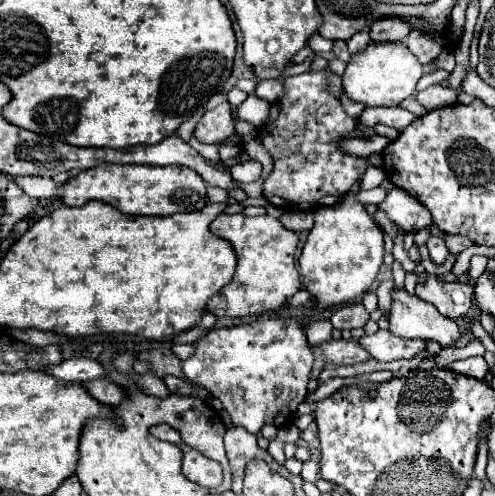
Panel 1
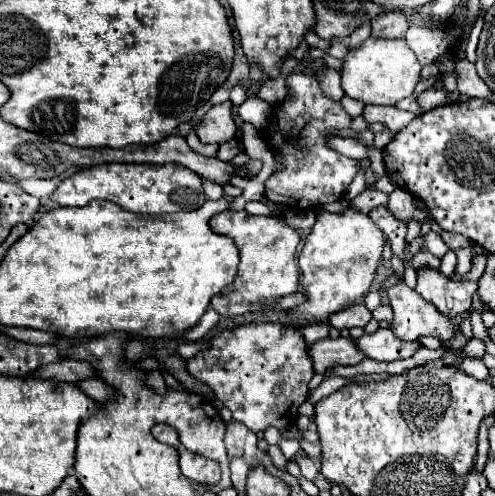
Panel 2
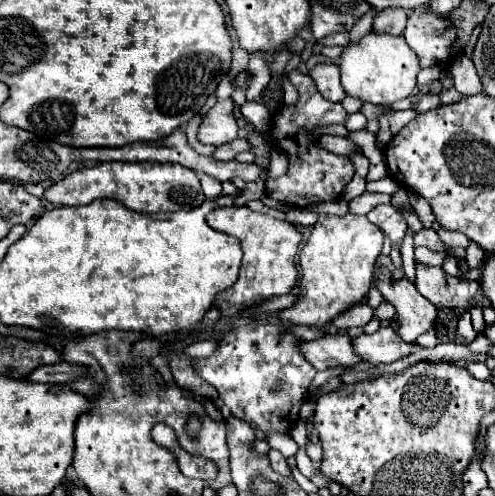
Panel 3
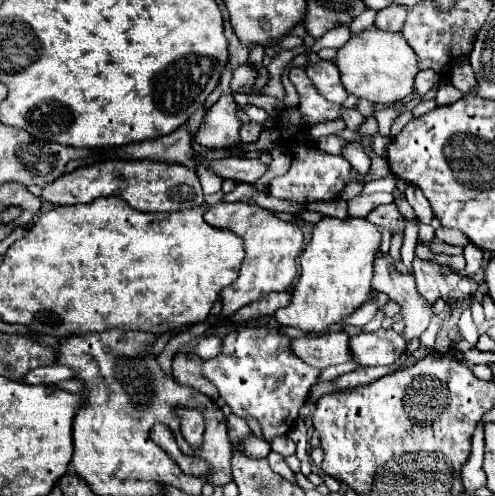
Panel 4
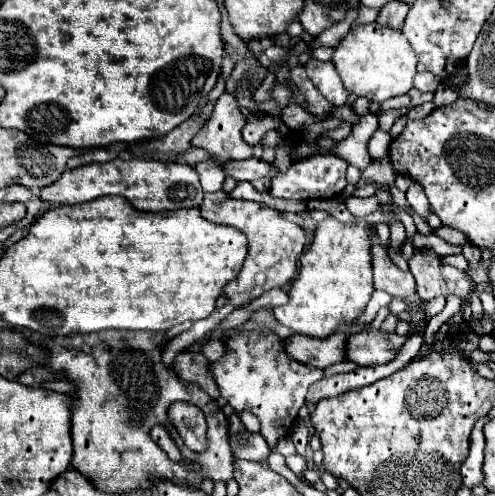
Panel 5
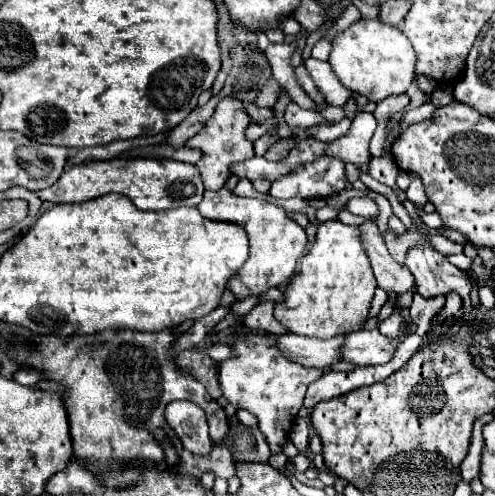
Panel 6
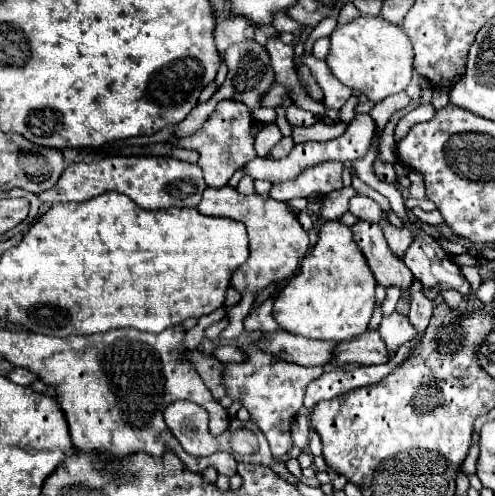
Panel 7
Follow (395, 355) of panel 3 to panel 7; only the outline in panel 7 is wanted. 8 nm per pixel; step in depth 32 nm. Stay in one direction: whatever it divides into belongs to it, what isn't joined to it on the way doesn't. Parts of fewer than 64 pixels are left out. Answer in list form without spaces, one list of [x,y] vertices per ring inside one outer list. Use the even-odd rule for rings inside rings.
[[[368,330],[364,336],[356,336],[356,340],[348,340],[348,344],[340,344],[334,350],[334,360],[330,362],[332,366],[342,366],[342,364],[360,364],[360,366],[370,366],[370,364],[384,364],[388,362],[390,354],[386,348],[386,342],[378,334],[378,330]]]

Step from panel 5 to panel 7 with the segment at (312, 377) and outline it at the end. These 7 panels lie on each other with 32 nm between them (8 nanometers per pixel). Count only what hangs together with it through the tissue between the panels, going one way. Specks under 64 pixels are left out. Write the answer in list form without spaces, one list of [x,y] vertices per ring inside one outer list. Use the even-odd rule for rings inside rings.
[[[252,336],[246,344],[240,344],[238,348],[244,352],[246,360],[240,364],[236,362],[224,364],[222,378],[226,396],[232,402],[242,402],[242,406],[250,412],[254,424],[266,436],[272,454],[282,456],[292,448],[290,426],[294,416],[302,408],[306,386],[318,376],[322,376],[324,370],[310,370],[300,364],[288,364],[286,360],[278,360],[276,356],[272,356],[272,352],[260,352],[260,348],[256,348],[256,336]]]

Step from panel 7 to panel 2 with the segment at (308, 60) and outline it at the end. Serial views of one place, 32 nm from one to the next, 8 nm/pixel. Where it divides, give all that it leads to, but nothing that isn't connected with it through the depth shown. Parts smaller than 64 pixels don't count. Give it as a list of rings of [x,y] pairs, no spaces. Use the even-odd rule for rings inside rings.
[[[321,67],[315,74],[320,80],[320,87],[323,92],[326,92],[330,98],[334,100],[340,100],[344,96],[344,90],[340,86],[340,74],[332,68]]]

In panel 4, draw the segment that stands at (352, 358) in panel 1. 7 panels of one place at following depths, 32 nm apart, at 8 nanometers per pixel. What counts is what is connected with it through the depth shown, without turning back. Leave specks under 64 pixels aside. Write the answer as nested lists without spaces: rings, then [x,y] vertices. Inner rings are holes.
[[[328,332],[328,336],[292,340],[296,356],[318,370],[324,370],[334,364],[352,362],[352,350],[348,348],[348,344],[350,338],[344,332]]]

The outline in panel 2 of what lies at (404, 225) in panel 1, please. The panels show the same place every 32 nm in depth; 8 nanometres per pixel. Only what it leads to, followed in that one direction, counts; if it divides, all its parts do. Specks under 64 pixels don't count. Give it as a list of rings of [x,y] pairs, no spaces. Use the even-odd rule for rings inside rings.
[[[396,188],[390,196],[388,196],[388,202],[384,204],[394,218],[398,218],[400,222],[404,222],[406,226],[414,220],[418,224],[424,224],[428,220],[428,216],[424,214],[424,210],[420,210],[414,202],[414,198],[404,192],[404,188]]]

